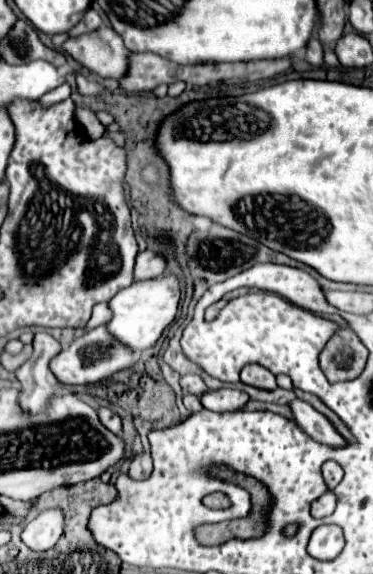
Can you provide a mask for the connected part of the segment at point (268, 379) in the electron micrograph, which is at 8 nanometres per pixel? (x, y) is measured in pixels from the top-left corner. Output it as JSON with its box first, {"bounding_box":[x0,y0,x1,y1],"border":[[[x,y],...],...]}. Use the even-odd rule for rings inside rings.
{"bounding_box":[241,364,277,390],"border":[[[245,364],[241,370],[241,382],[257,386],[257,388],[267,388],[267,390],[273,390],[277,386],[275,376],[259,364]]]}

